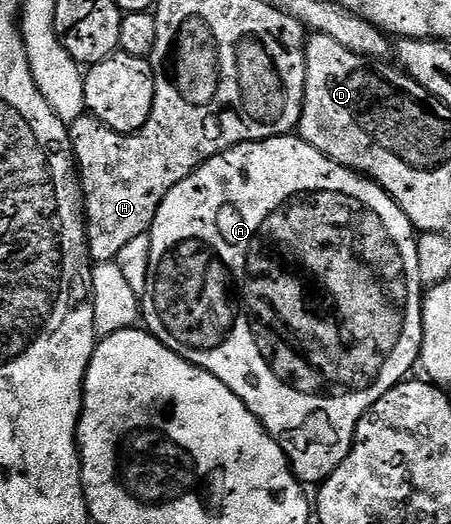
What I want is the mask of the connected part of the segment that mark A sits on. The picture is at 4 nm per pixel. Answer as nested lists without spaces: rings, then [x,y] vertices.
[[[282,136],[280,138],[265,138],[262,142],[244,142],[238,146],[233,146],[230,150],[224,150],[222,154],[216,154],[211,160],[201,163],[191,176],[187,176],[182,182],[175,184],[175,188],[171,188],[171,192],[167,192],[167,196],[159,204],[153,225],[147,231],[147,237],[151,240],[151,264],[147,272],[147,292],[140,295],[139,298],[144,329],[148,330],[150,334],[154,334],[168,350],[175,352],[180,358],[190,362],[192,366],[198,366],[200,370],[214,374],[220,382],[227,384],[227,388],[231,388],[231,392],[235,392],[235,396],[239,396],[239,400],[243,400],[245,407],[259,419],[265,433],[272,434],[274,438],[284,443],[285,455],[289,457],[289,464],[293,467],[293,474],[298,482],[302,484],[324,482],[326,478],[331,476],[331,472],[335,472],[335,468],[339,468],[339,464],[343,464],[343,460],[349,455],[349,450],[353,447],[353,439],[357,436],[357,425],[361,417],[387,391],[410,377],[409,369],[418,365],[421,356],[421,345],[425,335],[425,329],[421,323],[423,285],[420,280],[419,259],[416,251],[418,235],[415,233],[415,227],[411,224],[409,217],[401,211],[397,201],[376,182],[347,169],[346,166],[332,162],[327,155],[319,152],[311,144],[307,144],[300,136]]]

